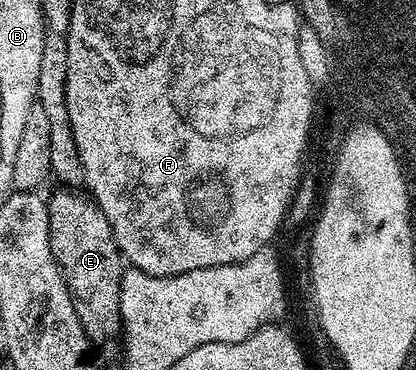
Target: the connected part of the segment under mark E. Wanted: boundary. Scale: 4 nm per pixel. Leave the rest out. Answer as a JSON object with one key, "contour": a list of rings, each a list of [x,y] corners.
{"contour":[[[55,189],[47,199],[49,213],[49,245],[53,257],[63,274],[65,285],[71,294],[73,309],[77,309],[77,317],[85,329],[87,338],[92,344],[107,343],[115,334],[120,334],[121,320],[119,313],[119,289],[125,270],[125,260],[119,254],[119,246],[113,237],[113,229],[101,213],[101,209],[86,194],[75,189]]]}

